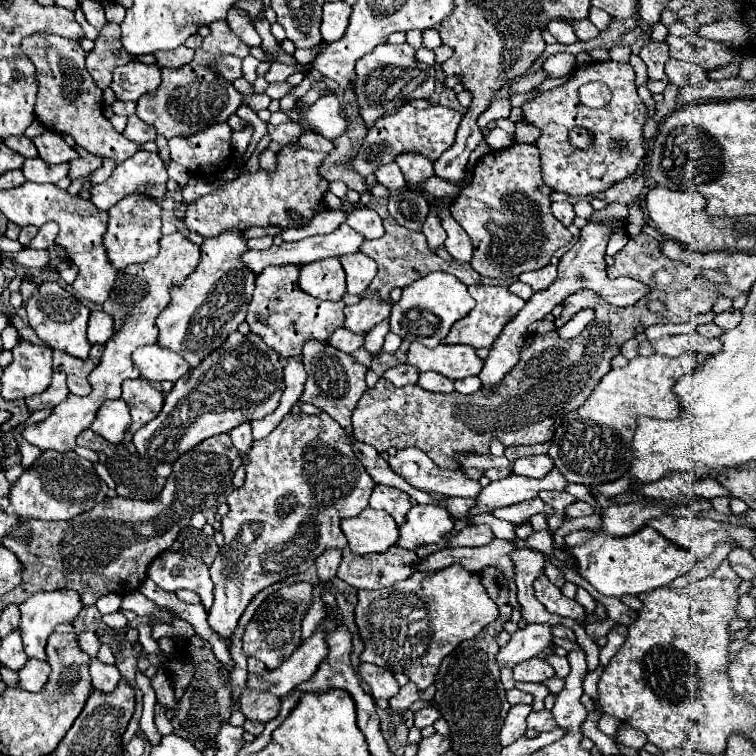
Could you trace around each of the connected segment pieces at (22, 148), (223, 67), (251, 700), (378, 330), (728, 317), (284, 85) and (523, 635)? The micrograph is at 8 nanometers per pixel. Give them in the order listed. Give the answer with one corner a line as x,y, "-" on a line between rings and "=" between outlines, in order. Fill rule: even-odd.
12,136
12,138
4,140
4,144
6,144
8,148
12,148
14,152
22,154
24,158
36,158
36,156
38,156
34,142
32,142
30,138
26,138
26,136
=
224,56
224,60
216,62
212,68
214,68
214,72
218,72
228,82
242,76
242,60
238,56
=
244,688
242,696
238,698
238,706
246,720
258,720
262,724
268,724
280,712
280,698
272,696
270,692
256,692
=
388,318
382,320
380,324
376,324
376,328
372,328
372,332
366,334
364,338
364,348
374,354
374,352
380,352
382,344
384,344
384,336
390,332
390,324
388,324
=
732,308
732,310
728,310
728,312
720,312
720,314
716,314
714,324
718,324
718,326
724,328
724,330
730,330
730,328
736,328
736,326
740,324
740,320
742,320
742,312
=
274,82
274,84
268,86
266,94
268,94
270,98
274,98
274,100
280,100
280,98
284,98
286,94
290,94
292,90
294,90
294,86
288,84
288,82
=
528,624
512,634
512,640
500,648
496,660
500,666
514,666
522,660
534,658
552,644
552,626
550,624

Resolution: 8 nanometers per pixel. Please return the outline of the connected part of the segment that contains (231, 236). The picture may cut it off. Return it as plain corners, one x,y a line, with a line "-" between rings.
228,228
214,238
206,238
200,248
200,264
184,284
172,286
172,302
156,320
160,348
184,356
190,368
200,366
200,360
220,348
220,344
236,332
238,324
246,320
248,304
256,288
256,274
240,260
240,256
248,252
246,242
244,228

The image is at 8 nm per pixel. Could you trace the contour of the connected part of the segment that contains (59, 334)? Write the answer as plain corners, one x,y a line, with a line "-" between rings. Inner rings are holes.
44,282
38,292
26,302
28,322
38,334
40,340
44,340
50,348
62,350
66,354
72,354
76,358
86,358
90,350
90,342
86,338
86,326
90,310
68,290
60,286
60,282

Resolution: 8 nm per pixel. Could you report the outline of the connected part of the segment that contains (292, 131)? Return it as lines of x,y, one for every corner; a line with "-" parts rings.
286,122
286,124
280,124
280,126
272,126
268,124
268,136
278,142
280,146
292,146
298,142
302,130
296,122

